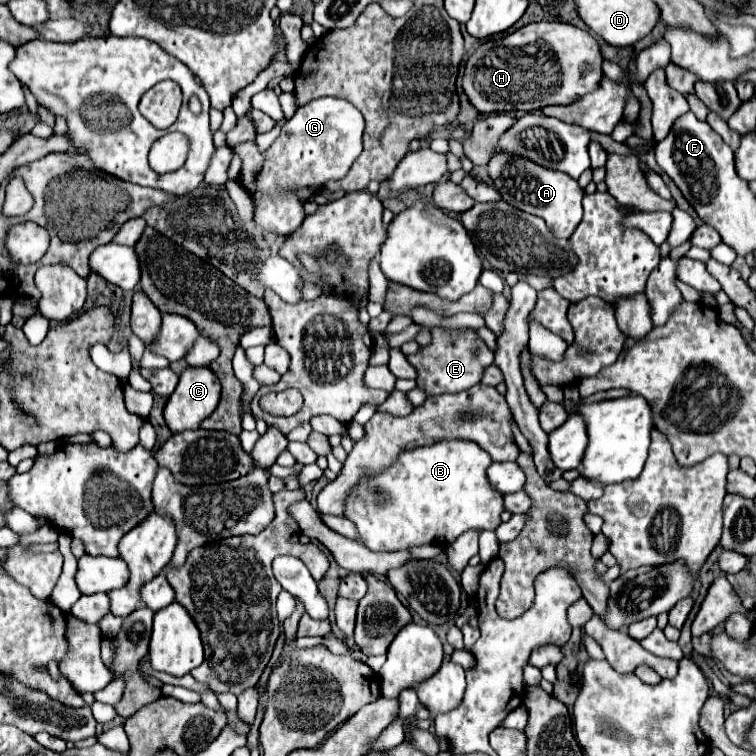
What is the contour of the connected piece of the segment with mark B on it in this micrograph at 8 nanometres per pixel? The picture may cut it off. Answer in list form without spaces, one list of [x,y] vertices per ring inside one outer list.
[[[450,438],[436,442],[432,446],[414,448],[402,452],[398,460],[374,480],[360,484],[346,504],[346,518],[356,524],[358,542],[370,550],[408,550],[422,544],[452,544],[460,534],[468,530],[496,530],[500,524],[500,514],[504,512],[502,494],[488,482],[486,470],[492,464],[488,452],[484,452],[476,442]]]

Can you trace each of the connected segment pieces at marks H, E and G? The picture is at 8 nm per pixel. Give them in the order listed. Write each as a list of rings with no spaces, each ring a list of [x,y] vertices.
[[[536,22],[508,34],[506,38],[488,40],[480,44],[466,62],[462,86],[478,112],[504,112],[504,110],[532,112],[546,106],[572,104],[580,100],[584,94],[594,92],[594,88],[600,88],[600,80],[604,78],[602,62],[604,58],[600,46],[588,30],[564,22]]]
[[[434,328],[432,330],[432,344],[420,348],[418,354],[406,356],[408,362],[418,370],[416,384],[428,396],[438,396],[446,392],[460,392],[468,390],[480,382],[482,372],[488,364],[492,364],[494,352],[486,348],[486,344],[474,334],[474,330],[446,330]]]
[[[318,98],[318,100],[312,100],[310,104],[300,106],[296,110],[296,114],[284,122],[280,136],[268,150],[260,152],[258,144],[254,140],[236,144],[232,150],[242,160],[242,170],[240,170],[238,182],[246,188],[246,192],[254,200],[254,206],[256,206],[254,222],[258,226],[262,226],[264,230],[278,234],[278,236],[290,236],[292,232],[296,232],[306,218],[304,204],[314,194],[324,190],[326,182],[342,180],[348,174],[350,166],[362,152],[362,134],[364,134],[364,118],[348,100]]]

